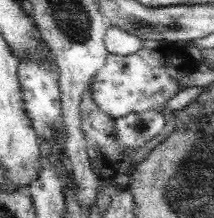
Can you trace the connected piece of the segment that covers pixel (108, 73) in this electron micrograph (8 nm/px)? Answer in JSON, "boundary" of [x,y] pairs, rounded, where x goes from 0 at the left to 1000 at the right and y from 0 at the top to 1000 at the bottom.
{"boundary":[[[776,202],[734,225],[664,216],[650,234],[584,261],[500,252],[491,298],[453,326],[407,394],[425,404],[435,468],[453,472],[463,505],[528,546],[701,500],[752,514],[794,445],[836,413],[864,408],[841,399],[841,362],[907,321],[921,298],[907,271],[883,266],[818,202]]]}

